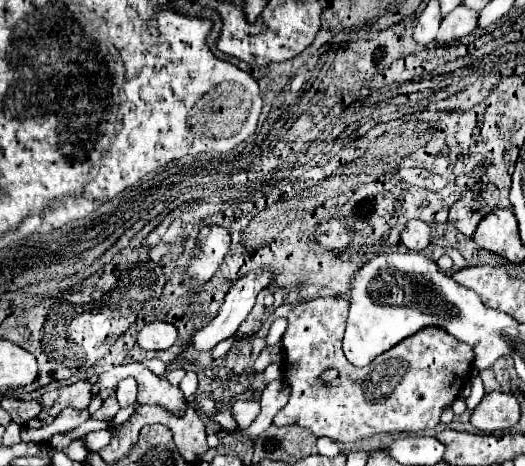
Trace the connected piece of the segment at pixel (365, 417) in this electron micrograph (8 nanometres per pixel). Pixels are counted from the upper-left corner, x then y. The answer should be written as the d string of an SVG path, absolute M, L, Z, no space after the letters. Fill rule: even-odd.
M315 298L289 312L289 326L281 342L287 358L283 380L291 386L291 398L273 424L299 424L315 436L327 436L335 442L357 442L387 432L417 434L435 428L443 406L451 404L471 378L473 350L441 328L425 328L377 356L369 366L357 368L345 360L341 350L347 312L349 300L343 298ZM329 368L339 370L339 376L323 382L321 374Z

